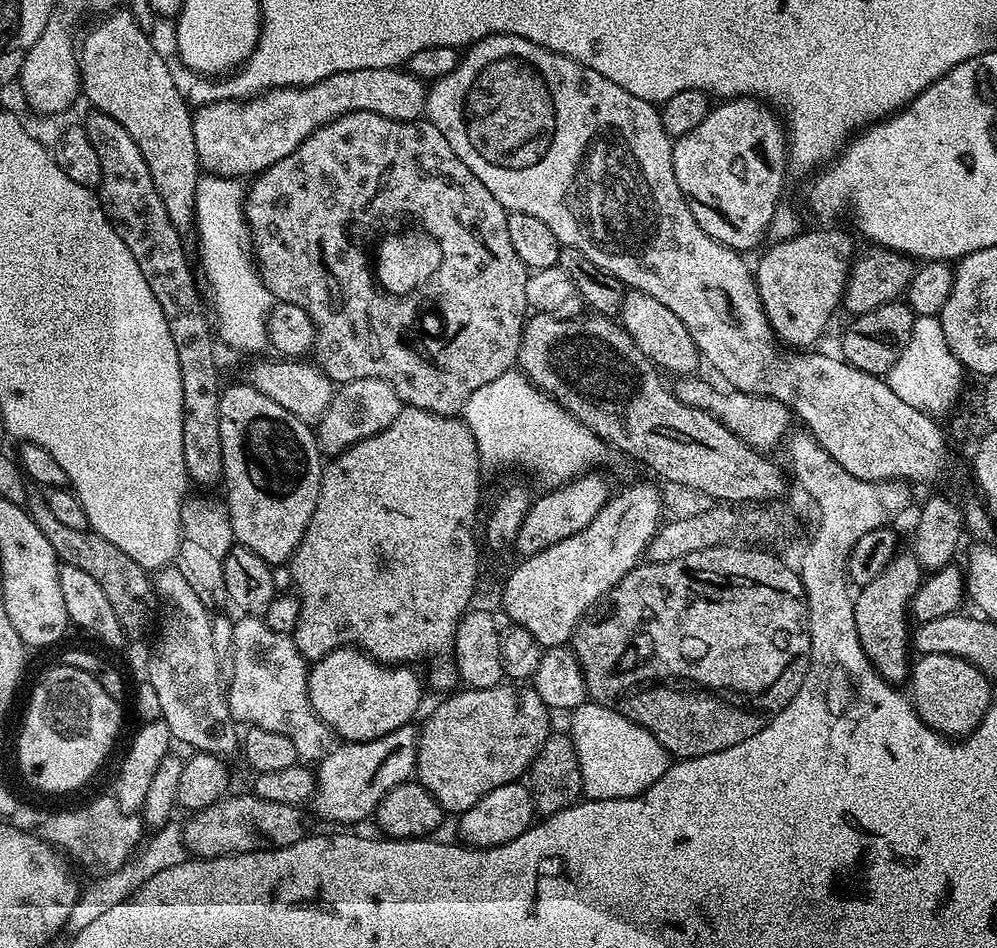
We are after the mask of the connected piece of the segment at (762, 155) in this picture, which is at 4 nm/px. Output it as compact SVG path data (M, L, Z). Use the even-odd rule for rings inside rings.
M728 98L723 102L717 103L712 111L706 114L705 120L695 130L690 130L690 134L685 136L675 137L672 146L672 157L674 158L674 178L678 178L678 186L686 198L694 218L698 222L698 226L702 226L702 230L706 230L706 234L710 234L710 238L722 242L728 248L739 252L747 252L746 250L754 247L764 235L766 237L769 235L776 209L781 207L782 204L780 195L784 192L784 171L790 168L790 161L788 158L785 125L782 123L781 117L765 101L755 98Z

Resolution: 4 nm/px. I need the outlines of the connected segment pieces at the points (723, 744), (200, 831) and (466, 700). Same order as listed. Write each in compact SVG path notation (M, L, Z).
M658 684L654 688L656 698L644 700L644 696L646 693L641 689L629 693L619 701L618 710L628 720L654 734L659 744L675 759L704 757L706 754L717 753L718 750L729 749L730 746L736 746L760 732L766 723L761 713L745 714L723 697L710 694L704 696L702 702L701 694L692 689Z
M248 794L248 796L232 795L225 795L223 800L206 806L201 812L191 813L187 817L189 820L183 821L184 844L193 857L202 860L217 860L223 856L236 856L240 852L255 852L266 848L294 846L294 842L304 839L306 829L304 829L305 809L303 807L286 802L266 802L255 794Z
M501 682L498 685L490 686L488 689L478 689L465 687L461 690L453 691L451 694L445 695L444 700L428 717L424 720L424 725L419 725L418 731L420 741L418 742L418 754L416 755L416 771L415 779L423 788L430 790L432 797L444 807L445 813L459 814L470 810L470 806L474 806L474 802L478 802L478 798L482 798L486 794L490 794L490 790L494 790L498 786L506 786L507 784L517 783L521 779L520 776L529 771L532 759L540 752L540 748L546 742L546 738L553 731L554 725L550 717L550 709L546 702L538 695L532 686L524 682Z

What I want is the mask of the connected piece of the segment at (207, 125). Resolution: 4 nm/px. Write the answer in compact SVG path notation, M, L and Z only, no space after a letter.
M403 67L399 68L367 68L366 70L346 70L345 72L339 72L338 74L330 74L330 78L322 78L318 82L314 82L313 84L305 84L302 88L270 88L267 92L254 96L251 98L245 98L242 100L214 100L211 102L201 103L201 108L198 107L193 111L192 114L192 129L194 130L194 146L196 147L196 153L198 154L198 158L200 159L200 167L203 169L205 173L211 174L213 176L227 176L229 178L244 178L244 175L247 172L252 172L251 174L259 174L264 171L264 169L270 167L274 162L278 162L282 158L286 158L290 154L294 154L294 150L298 150L298 146L302 146L302 142L306 138L310 138L310 134L314 134L314 130L318 130L322 126L326 126L330 122L334 122L338 118L342 118L346 114L354 114L355 112L373 112L374 114L382 114L382 118L394 118L395 120L418 120L421 119L425 115L424 103L426 102L426 98L428 97L428 88L426 87L425 81L421 80L420 77L415 76L413 72L409 72L405 70Z

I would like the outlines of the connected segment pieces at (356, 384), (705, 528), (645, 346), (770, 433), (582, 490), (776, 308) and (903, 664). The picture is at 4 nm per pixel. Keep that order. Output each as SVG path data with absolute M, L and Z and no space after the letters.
M358 378L339 385L333 391L330 406L326 406L320 420L314 425L321 453L328 458L337 456L350 445L386 430L386 426L398 418L401 407L396 388L382 378Z
M720 502L716 508L708 508L705 512L692 512L689 516L680 516L677 520L661 523L656 529L656 537L648 544L646 553L651 563L670 562L674 558L682 558L682 554L694 554L694 550L706 550L717 548L719 544L728 544L735 536L753 536L753 541L780 532L784 528L784 522L788 516L784 512L772 513L768 506L748 506L744 516L735 512L733 505L728 502Z
M625 291L618 323L626 330L626 334L630 334L630 338L634 338L634 346L638 346L638 350L642 350L642 354L646 354L657 369L665 373L676 372L674 374L692 374L697 371L696 363L699 365L702 357L694 346L694 338L690 338L690 330L686 330L686 326L682 326L682 318L678 318L674 310L662 306L658 298L645 292Z
M718 374L711 377L711 382L698 377L682 376L675 379L678 381L673 382L672 389L678 400L688 406L694 406L695 409L706 410L738 439L756 451L769 450L768 448L778 443L789 428L792 413L781 401L740 391L732 382L726 381L726 378Z
M589 470L575 476L564 484L557 484L545 496L531 501L526 510L526 518L522 518L522 526L518 526L518 534L514 541L517 557L527 558L554 546L554 542L562 542L562 538L570 538L570 534L578 534L594 522L594 518L602 510L602 506L610 499L608 480L600 470Z
M832 226L824 230L812 232L801 231L789 240L776 240L773 248L768 248L760 256L760 261L754 264L756 289L764 307L766 318L770 322L772 332L781 345L792 350L808 350L824 332L828 319L841 307L844 287L848 284L848 272L854 261L852 240L842 230L834 230Z
M911 551L903 552L893 556L869 584L857 591L860 593L855 593L852 606L862 650L877 674L893 686L903 685L910 676L910 605L922 583L920 563Z

